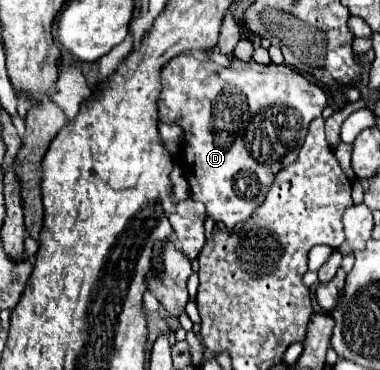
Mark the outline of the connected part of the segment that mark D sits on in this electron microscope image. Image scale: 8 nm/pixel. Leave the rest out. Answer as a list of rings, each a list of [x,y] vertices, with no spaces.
[[[181,53],[161,69],[161,83],[159,119],[177,123],[183,129],[183,171],[189,181],[191,197],[205,203],[207,217],[215,223],[225,223],[227,229],[249,219],[265,201],[277,171],[281,171],[283,157],[301,147],[309,123],[327,107],[325,91],[291,67],[273,63],[259,65],[255,61],[245,63],[237,57],[231,57],[229,67],[221,67],[211,59],[197,59],[191,53]]]

